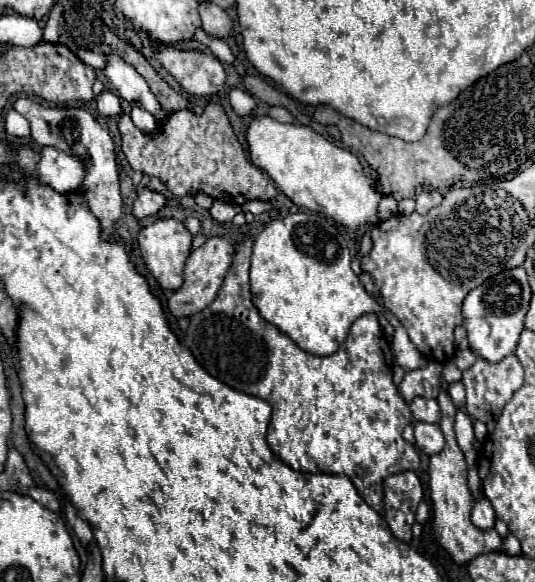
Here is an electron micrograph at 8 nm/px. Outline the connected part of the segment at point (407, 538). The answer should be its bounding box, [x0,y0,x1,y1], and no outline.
[383,472,423,544]

